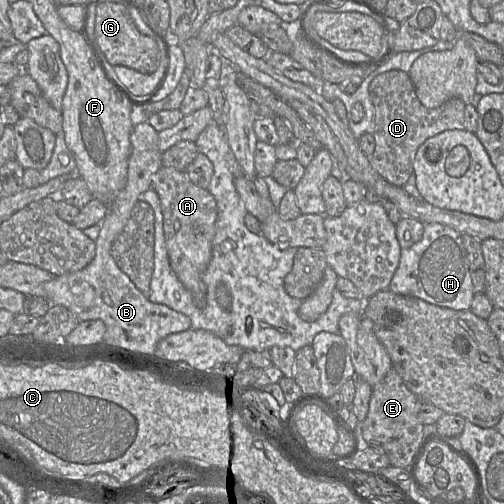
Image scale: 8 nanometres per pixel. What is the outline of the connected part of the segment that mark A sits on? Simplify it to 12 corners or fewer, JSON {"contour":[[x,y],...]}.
{"contour":[[162,166],[170,266],[203,308],[217,202],[184,172]]}

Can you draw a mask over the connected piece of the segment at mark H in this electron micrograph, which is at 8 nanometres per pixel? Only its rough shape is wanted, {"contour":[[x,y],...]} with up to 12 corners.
{"contour":[[425,224],[388,289],[470,309],[462,234]]}

